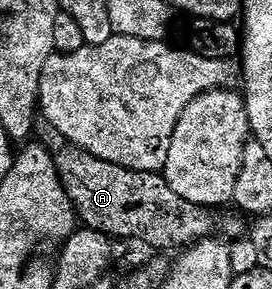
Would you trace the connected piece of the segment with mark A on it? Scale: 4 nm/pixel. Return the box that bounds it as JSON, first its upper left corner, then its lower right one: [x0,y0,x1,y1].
[34,117,247,251]

